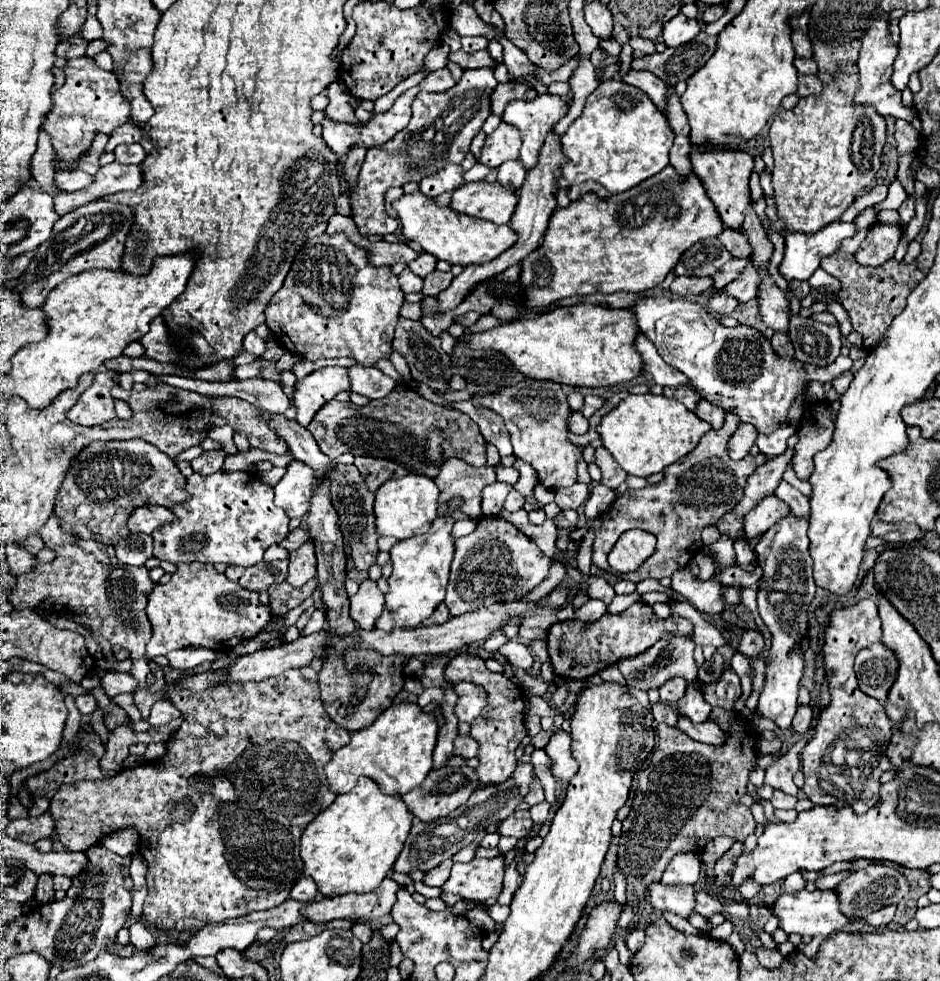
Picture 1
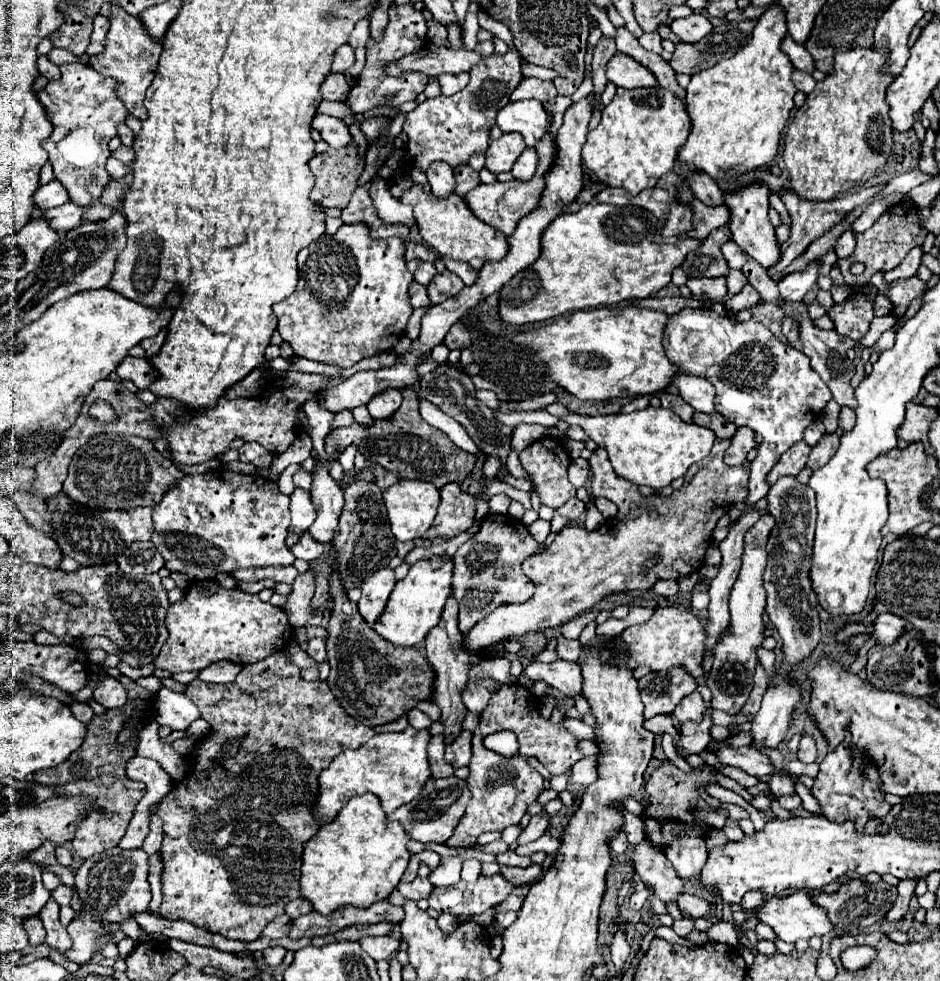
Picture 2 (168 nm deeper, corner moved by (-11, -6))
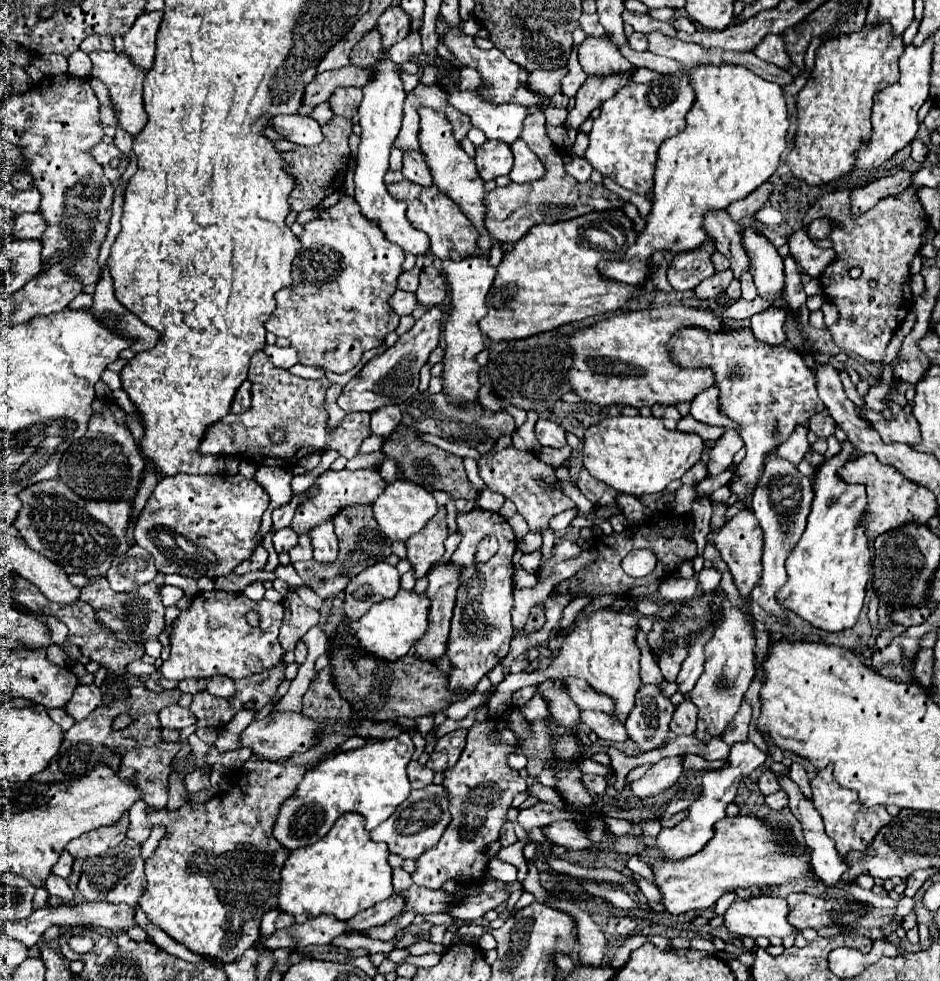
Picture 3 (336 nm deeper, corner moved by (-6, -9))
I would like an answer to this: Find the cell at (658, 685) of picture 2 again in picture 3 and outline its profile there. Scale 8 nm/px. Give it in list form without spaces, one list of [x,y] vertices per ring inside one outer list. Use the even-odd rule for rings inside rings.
[[[660,684],[642,686],[638,690],[636,708],[626,720],[626,730],[632,740],[638,742],[642,750],[652,750],[664,744],[668,738],[668,724],[674,714],[674,704],[670,696],[662,692]]]

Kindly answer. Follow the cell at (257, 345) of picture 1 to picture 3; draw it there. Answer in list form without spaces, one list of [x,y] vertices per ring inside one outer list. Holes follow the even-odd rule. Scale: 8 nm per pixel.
[[[266,346],[264,348],[264,352],[268,354],[268,360],[274,364],[274,366],[278,366],[278,368],[290,368],[290,366],[294,366],[296,362],[298,362],[298,354],[296,354],[296,350],[294,348],[278,348],[278,346]]]

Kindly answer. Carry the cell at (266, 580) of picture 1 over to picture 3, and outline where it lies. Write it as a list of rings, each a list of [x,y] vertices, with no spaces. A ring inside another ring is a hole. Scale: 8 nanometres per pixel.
[[[258,546],[258,554],[254,554],[254,558],[248,558],[246,562],[242,562],[242,566],[238,566],[234,570],[234,574],[246,574],[252,570],[262,570],[266,566],[266,560],[268,560],[268,552],[262,546]]]

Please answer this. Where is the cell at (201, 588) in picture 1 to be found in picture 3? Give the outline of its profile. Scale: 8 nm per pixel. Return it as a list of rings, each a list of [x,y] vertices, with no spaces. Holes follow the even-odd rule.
[[[198,592],[190,608],[182,610],[170,626],[170,658],[162,662],[160,670],[164,678],[178,682],[184,678],[210,678],[214,674],[238,680],[262,672],[282,658],[282,648],[278,642],[282,618],[282,604],[272,604],[268,600],[254,602],[242,592]],[[248,612],[256,612],[260,616],[258,626],[248,624]]]

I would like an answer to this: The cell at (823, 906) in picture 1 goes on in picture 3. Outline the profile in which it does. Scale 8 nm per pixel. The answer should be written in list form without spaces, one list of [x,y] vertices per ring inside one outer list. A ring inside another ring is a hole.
[[[752,896],[748,900],[734,900],[724,914],[724,924],[738,936],[796,936],[798,928],[788,922],[790,906],[784,898]]]

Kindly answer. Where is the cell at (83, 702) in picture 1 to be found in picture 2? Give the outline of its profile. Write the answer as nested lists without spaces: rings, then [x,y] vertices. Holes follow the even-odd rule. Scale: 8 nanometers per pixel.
[[[71,703],[69,707],[71,707],[71,713],[73,713],[81,723],[85,723],[85,725],[87,725],[87,723],[93,719],[93,715],[95,715],[93,709],[91,709],[87,703]]]

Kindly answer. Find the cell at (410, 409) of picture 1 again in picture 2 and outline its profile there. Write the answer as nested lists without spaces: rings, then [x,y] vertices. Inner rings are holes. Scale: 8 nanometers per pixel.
[[[413,389],[403,391],[403,405],[391,419],[375,421],[371,427],[361,427],[361,425],[353,423],[351,427],[335,429],[325,439],[325,445],[327,445],[329,457],[335,457],[337,451],[343,451],[347,445],[357,445],[357,449],[369,461],[379,463],[387,471],[395,471],[403,479],[431,481],[437,489],[441,489],[447,483],[463,483],[475,465],[473,455],[455,447],[443,431],[439,431],[439,429],[431,427],[427,421],[423,421],[423,417],[419,415],[417,393]]]

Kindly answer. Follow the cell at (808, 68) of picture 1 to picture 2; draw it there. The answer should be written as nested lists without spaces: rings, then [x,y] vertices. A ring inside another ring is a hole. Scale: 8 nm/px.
[[[785,35],[785,39],[781,41],[781,49],[783,53],[791,59],[793,67],[795,69],[801,69],[801,71],[807,71],[807,73],[813,73],[815,71],[815,65],[813,65],[813,59],[811,55],[807,53],[807,49],[799,43],[795,43],[789,35]]]

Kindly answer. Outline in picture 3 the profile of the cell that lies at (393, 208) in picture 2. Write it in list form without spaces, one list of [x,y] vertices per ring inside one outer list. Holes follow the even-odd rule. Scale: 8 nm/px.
[[[386,54],[374,64],[374,68],[376,68],[376,74],[374,74],[372,82],[362,88],[364,100],[358,108],[360,126],[362,126],[362,134],[360,134],[362,142],[360,142],[360,150],[358,150],[358,168],[356,168],[356,176],[354,176],[354,184],[356,184],[354,198],[360,204],[362,214],[368,220],[376,220],[380,230],[386,234],[386,238],[390,242],[404,248],[404,252],[424,254],[430,246],[426,234],[412,228],[412,224],[406,218],[406,204],[392,198],[386,190],[386,184],[384,184],[384,174],[388,172],[390,148],[392,148],[392,144],[398,136],[400,124],[402,124],[402,106],[406,100],[406,92],[402,88],[398,66],[392,60],[388,60]]]

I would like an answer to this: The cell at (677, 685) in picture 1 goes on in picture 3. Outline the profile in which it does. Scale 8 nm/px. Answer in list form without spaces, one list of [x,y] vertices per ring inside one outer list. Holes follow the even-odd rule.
[[[684,700],[682,704],[676,706],[676,712],[670,722],[670,730],[674,734],[694,734],[696,716],[698,716],[698,706],[694,706],[690,700]]]

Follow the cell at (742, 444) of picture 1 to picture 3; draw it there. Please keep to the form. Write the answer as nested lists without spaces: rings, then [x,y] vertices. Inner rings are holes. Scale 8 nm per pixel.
[[[726,430],[722,434],[722,438],[718,438],[718,442],[712,446],[710,452],[710,462],[708,462],[708,472],[712,476],[722,474],[724,470],[728,470],[732,466],[732,458],[734,454],[744,446],[742,438],[738,436],[736,430]]]

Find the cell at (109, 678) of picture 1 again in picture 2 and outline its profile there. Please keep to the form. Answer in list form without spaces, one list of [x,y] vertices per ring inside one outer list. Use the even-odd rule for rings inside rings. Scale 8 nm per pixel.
[[[107,677],[93,689],[93,699],[105,709],[115,709],[127,703],[127,693],[115,677]]]

